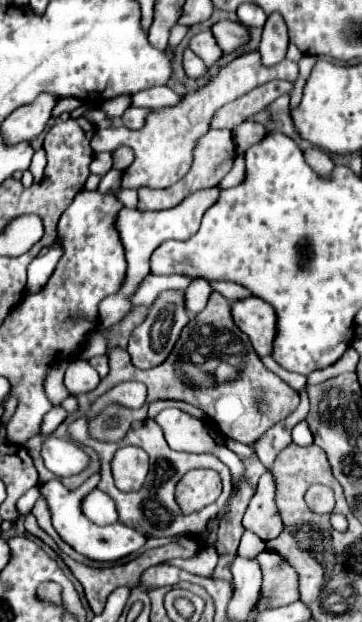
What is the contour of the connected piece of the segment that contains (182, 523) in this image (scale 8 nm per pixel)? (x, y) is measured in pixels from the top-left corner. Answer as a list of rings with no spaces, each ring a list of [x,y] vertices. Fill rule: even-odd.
[[[85,415],[75,419],[75,421],[71,421],[67,425],[67,433],[69,433],[69,437],[73,441],[91,447],[99,455],[99,461],[101,461],[101,481],[99,481],[97,489],[101,489],[103,493],[109,493],[109,497],[113,497],[117,513],[119,513],[119,521],[129,525],[129,527],[133,527],[133,529],[137,529],[145,537],[173,537],[173,535],[179,535],[179,533],[199,535],[199,533],[203,533],[209,527],[209,521],[213,517],[217,517],[225,509],[225,505],[227,505],[227,501],[231,497],[233,485],[231,485],[229,467],[225,463],[221,463],[213,455],[177,453],[177,451],[169,449],[169,445],[165,443],[161,427],[153,419],[145,419],[145,421],[137,423],[137,425],[131,425],[131,429],[121,439],[121,443],[99,443],[95,439],[89,439],[89,435],[87,435],[87,417]],[[127,445],[137,445],[137,447],[141,447],[149,455],[149,475],[147,475],[143,487],[139,491],[129,491],[129,493],[119,491],[113,485],[113,475],[111,475],[111,467],[109,467],[109,463],[113,459],[113,453],[119,447],[127,447]],[[195,467],[215,469],[221,475],[221,481],[223,481],[223,495],[219,495],[219,499],[215,503],[211,503],[209,507],[205,507],[205,509],[201,509],[197,513],[191,513],[191,515],[183,515],[181,509],[175,503],[175,483],[181,479],[181,475],[185,475],[189,469],[195,469]]]

